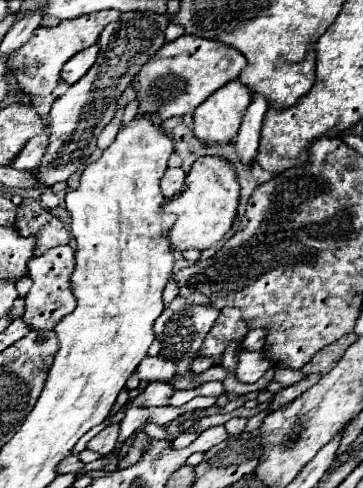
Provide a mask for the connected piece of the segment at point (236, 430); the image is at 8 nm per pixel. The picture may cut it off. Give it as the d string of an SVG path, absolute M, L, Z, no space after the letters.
M230 418L226 424L224 424L224 428L228 430L228 434L230 436L234 436L234 434L242 434L244 432L244 426L246 426L246 418Z

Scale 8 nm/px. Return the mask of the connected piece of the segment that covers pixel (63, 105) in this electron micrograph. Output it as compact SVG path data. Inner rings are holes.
M126 12L120 20L110 22L100 34L100 52L94 66L62 94L50 110L50 146L42 158L42 166L34 172L38 182L52 186L56 182L66 182L78 166L96 150L96 140L102 128L114 118L116 102L124 88L132 82L142 64L156 54L156 50L166 42L164 30L168 26L168 16L154 12Z

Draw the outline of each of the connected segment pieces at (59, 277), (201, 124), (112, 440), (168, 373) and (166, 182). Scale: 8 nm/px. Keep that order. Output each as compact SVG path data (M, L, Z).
M56 246L52 250L48 250L48 254L32 258L28 262L28 276L32 278L32 288L24 298L24 322L28 322L28 326L32 330L52 330L64 316L68 316L74 306L76 306L76 298L72 296L70 290L70 274L74 270L74 250L70 246Z
M240 80L228 82L194 110L194 136L202 142L232 142L248 104L250 90Z
M110 424L106 426L100 434L96 434L90 442L88 442L88 450L92 452L98 452L100 456L108 456L112 450L114 450L114 444L116 444L116 438L118 438L118 424Z
M146 356L140 366L136 368L136 376L140 380L158 380L158 382L170 382L170 378L174 376L176 366L168 360L168 358L160 358L158 356Z
M168 168L164 178L162 178L162 192L166 198L172 198L172 196L178 196L184 188L184 170L182 168Z

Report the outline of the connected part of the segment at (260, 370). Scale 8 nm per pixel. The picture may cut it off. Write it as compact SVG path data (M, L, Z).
M242 352L238 356L238 368L236 378L240 382L256 382L264 376L264 372L272 366L272 362L266 358L264 352Z

